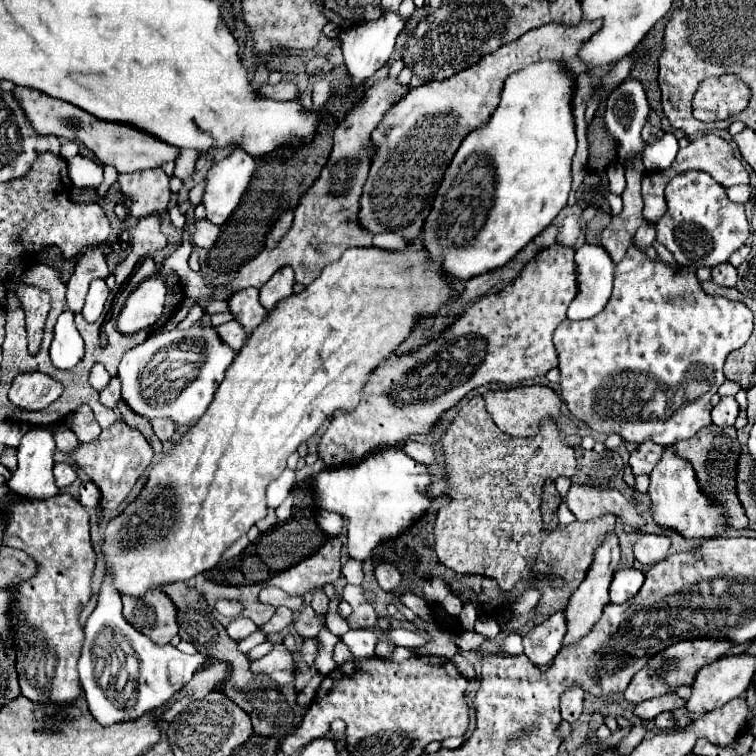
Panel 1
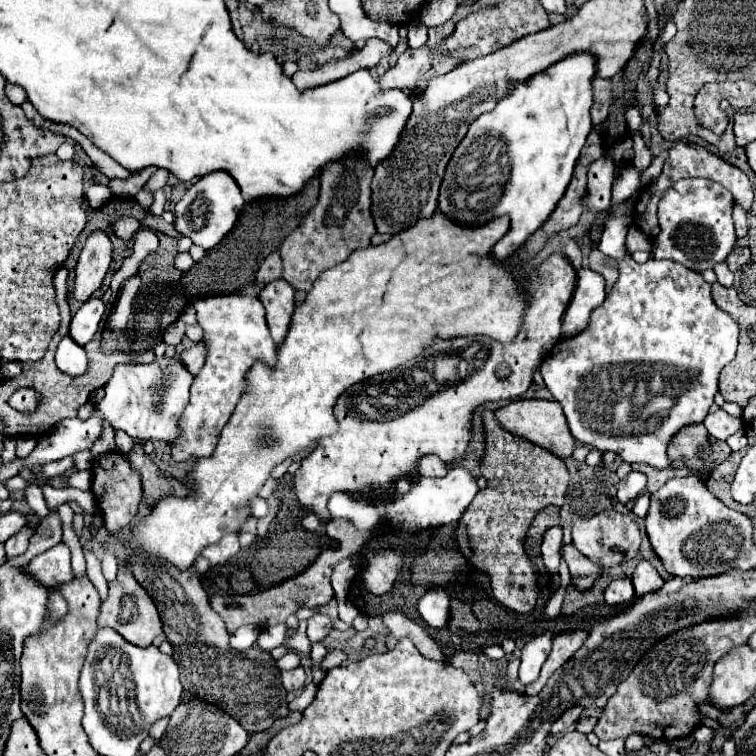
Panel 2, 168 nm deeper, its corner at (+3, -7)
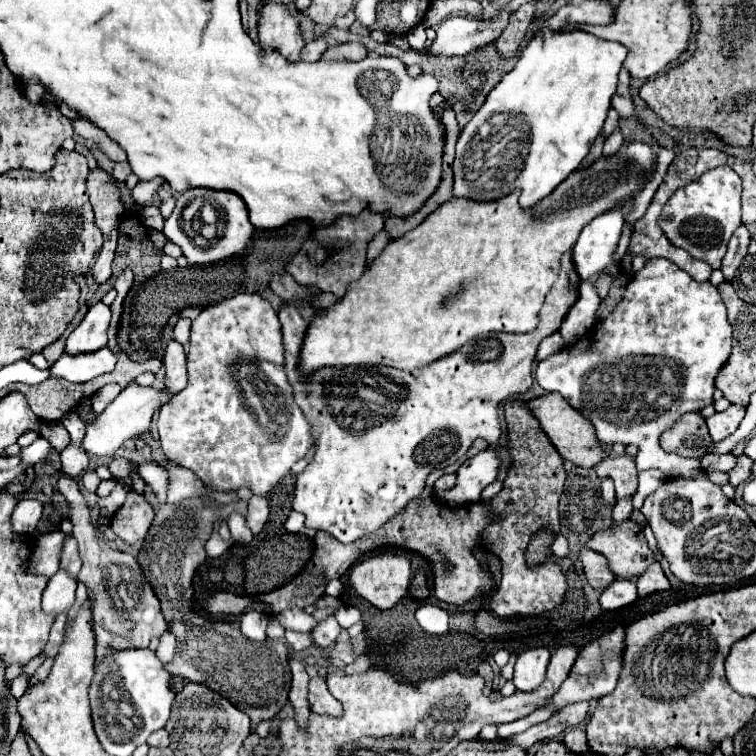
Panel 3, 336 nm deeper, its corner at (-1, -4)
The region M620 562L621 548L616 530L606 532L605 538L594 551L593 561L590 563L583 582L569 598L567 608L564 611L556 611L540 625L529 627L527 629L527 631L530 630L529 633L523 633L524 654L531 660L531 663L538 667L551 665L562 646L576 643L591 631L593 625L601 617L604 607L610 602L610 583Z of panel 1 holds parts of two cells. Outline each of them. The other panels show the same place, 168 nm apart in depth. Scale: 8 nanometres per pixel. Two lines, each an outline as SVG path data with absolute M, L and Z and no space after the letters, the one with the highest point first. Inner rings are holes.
M616 530L606 532L605 538L602 539L602 542L597 546L597 550L594 551L593 561L590 563L583 582L573 592L573 596L569 598L567 608L564 610L567 619L567 634L565 634L564 646L576 643L581 637L587 635L601 617L604 607L610 602L610 583L620 562L621 548Z
M556 611L540 625L529 627L523 633L524 654L531 663L538 667L545 667L553 663L553 659L564 646L567 634L567 619L564 611Z

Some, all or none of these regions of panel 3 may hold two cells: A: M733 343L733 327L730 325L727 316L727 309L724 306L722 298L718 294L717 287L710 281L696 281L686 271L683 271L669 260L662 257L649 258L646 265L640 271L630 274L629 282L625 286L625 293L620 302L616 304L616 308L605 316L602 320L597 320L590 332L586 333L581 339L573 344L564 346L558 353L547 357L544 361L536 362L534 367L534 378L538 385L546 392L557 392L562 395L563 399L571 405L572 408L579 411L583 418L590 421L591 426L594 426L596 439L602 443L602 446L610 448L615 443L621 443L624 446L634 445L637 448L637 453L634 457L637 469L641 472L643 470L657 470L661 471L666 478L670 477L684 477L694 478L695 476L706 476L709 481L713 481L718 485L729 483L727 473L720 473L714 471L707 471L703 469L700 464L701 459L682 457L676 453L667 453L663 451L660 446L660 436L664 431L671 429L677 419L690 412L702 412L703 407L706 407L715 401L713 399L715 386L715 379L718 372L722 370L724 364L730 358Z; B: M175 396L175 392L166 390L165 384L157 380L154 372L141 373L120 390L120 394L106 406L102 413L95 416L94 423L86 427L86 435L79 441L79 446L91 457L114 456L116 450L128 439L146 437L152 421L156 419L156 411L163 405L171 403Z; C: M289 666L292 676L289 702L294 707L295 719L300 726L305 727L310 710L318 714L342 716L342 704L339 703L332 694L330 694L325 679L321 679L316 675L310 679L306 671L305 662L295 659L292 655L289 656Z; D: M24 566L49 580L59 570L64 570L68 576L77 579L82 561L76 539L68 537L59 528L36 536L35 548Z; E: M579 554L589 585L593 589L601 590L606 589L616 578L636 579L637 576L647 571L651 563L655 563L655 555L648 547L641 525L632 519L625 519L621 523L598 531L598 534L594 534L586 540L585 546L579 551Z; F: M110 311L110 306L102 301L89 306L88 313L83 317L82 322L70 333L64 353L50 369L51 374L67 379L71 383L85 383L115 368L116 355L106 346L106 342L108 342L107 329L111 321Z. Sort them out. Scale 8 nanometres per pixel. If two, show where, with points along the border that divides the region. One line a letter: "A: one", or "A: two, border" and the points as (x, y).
A: one
B: two, border (134, 381), (145, 386), (164, 388)
C: two, border (309, 678), (306, 695), (308, 706), (311, 709)
D: two, border (67, 536), (60, 548), (58, 558), (59, 569)
E: two, border (584, 547), (599, 552), (605, 558), (607, 566), (617, 577)
F: two, border (105, 346), (85, 353), (64, 353)

